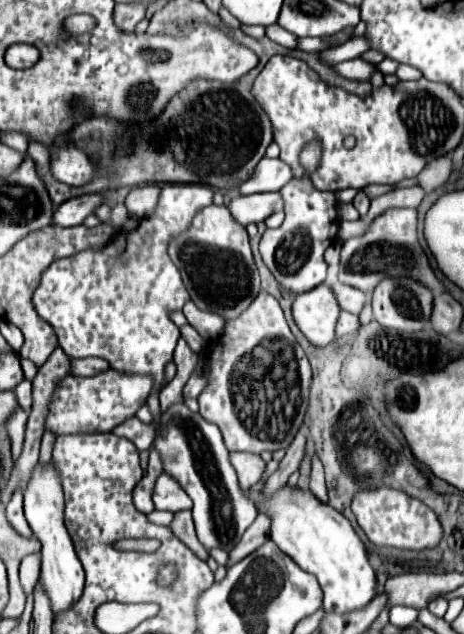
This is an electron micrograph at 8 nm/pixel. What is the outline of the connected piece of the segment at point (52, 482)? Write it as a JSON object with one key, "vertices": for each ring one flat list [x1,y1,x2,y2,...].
{"vertices":[[38,463,30,475,30,483,24,491,24,513,30,529,42,543,42,585,52,601,52,611,60,613,70,609,82,595,84,589,84,569,78,563,74,553,72,539,64,527,64,499,62,499,62,483,58,479,58,471,54,471,54,463,48,465]]}

